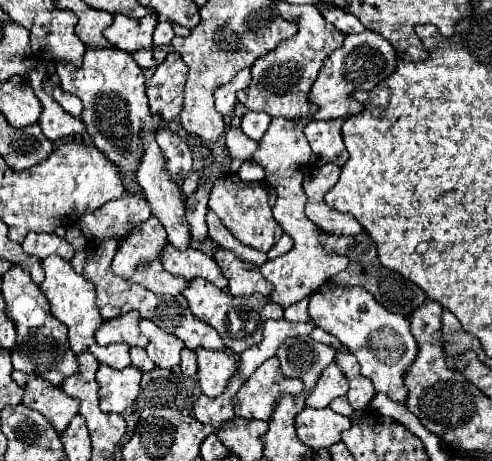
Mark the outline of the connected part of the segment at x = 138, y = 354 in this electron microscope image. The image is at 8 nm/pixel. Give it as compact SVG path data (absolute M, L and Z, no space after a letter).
M131 348L131 362L137 366L141 372L151 372L155 368L155 362L147 356L145 348Z

